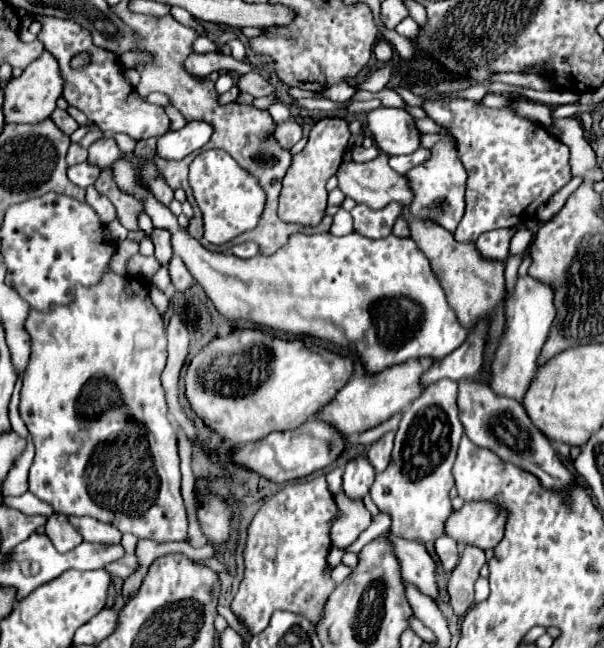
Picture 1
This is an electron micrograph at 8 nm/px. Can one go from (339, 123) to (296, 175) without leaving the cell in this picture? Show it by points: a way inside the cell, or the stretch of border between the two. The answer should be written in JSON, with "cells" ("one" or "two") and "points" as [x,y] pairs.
{"cells":"one","points":[[320,153]]}

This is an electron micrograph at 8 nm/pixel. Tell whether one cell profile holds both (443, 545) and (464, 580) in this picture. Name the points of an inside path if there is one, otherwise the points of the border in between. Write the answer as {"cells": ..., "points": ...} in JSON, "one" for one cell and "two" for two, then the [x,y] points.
{"cells":"two","points":[[450,572],[457,567],[460,558],[460,553],[462,553],[462,546]]}

